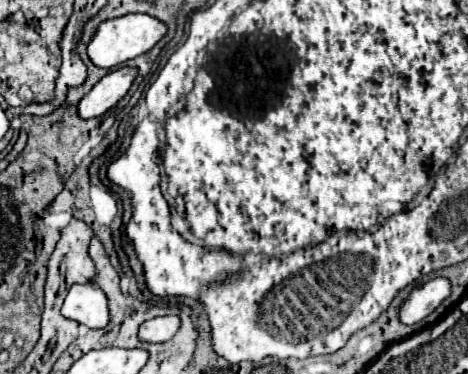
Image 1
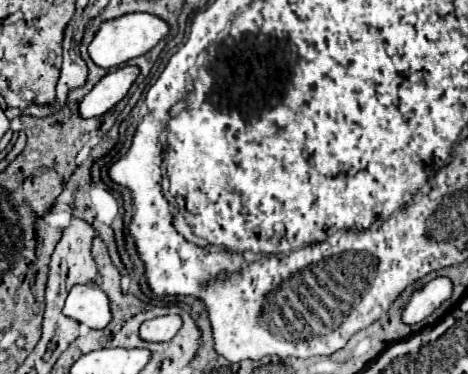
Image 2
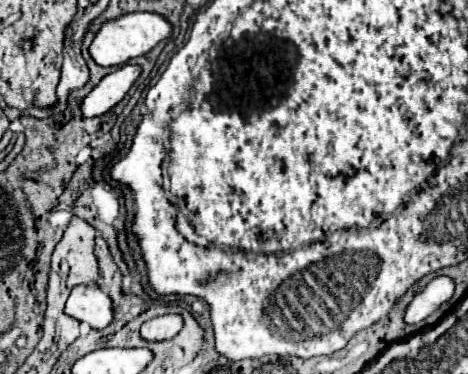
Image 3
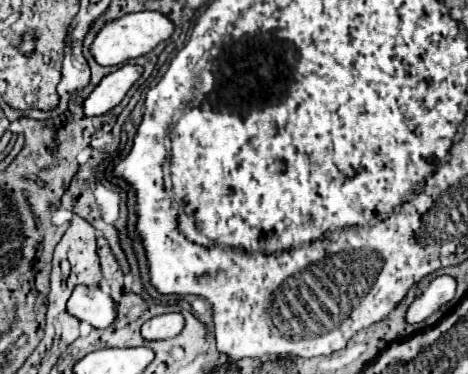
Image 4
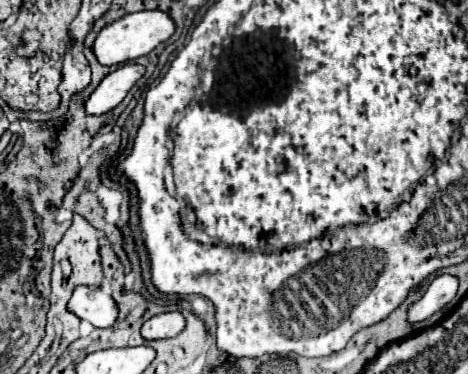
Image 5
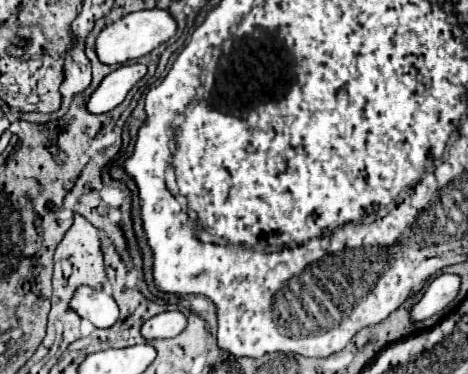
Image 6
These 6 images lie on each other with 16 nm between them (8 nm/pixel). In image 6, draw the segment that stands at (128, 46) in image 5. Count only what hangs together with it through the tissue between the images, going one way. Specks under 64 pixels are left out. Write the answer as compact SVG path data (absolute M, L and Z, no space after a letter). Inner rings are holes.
M162 8L152 10L140 10L124 16L122 20L106 26L96 42L96 54L104 64L124 64L128 60L140 58L144 54L150 54L156 46L168 42L176 34L176 20L170 12L164 12Z

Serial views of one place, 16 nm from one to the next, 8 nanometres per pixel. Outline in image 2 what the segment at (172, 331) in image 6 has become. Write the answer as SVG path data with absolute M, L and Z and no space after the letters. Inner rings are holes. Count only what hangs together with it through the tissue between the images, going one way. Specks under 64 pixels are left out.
M166 314L146 320L140 326L140 338L146 342L164 342L174 338L180 328L182 328L182 318L176 314Z

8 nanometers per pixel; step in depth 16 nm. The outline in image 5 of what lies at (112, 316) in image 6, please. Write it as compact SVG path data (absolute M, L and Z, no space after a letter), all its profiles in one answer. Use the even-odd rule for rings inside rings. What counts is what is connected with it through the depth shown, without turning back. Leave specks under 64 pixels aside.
M80 286L68 302L68 310L78 318L88 320L96 328L110 328L118 320L118 306L114 298L100 288Z

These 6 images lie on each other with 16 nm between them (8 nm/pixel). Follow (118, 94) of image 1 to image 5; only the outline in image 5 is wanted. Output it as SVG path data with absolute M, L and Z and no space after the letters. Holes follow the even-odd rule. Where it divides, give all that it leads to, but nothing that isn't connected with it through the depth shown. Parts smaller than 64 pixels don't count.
M124 64L118 70L110 72L96 92L90 94L86 100L86 112L88 114L106 114L112 108L116 108L128 94L128 90L144 76L146 66L142 64Z

